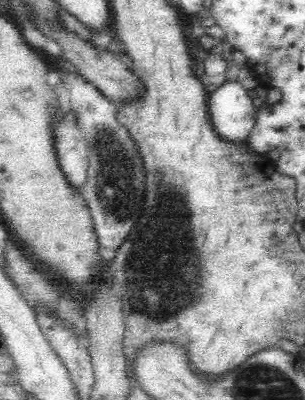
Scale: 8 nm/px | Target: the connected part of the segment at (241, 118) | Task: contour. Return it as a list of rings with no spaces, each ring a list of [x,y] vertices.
[[[226,81],[207,98],[207,114],[211,129],[222,143],[246,145],[255,124],[256,105],[240,82]]]

